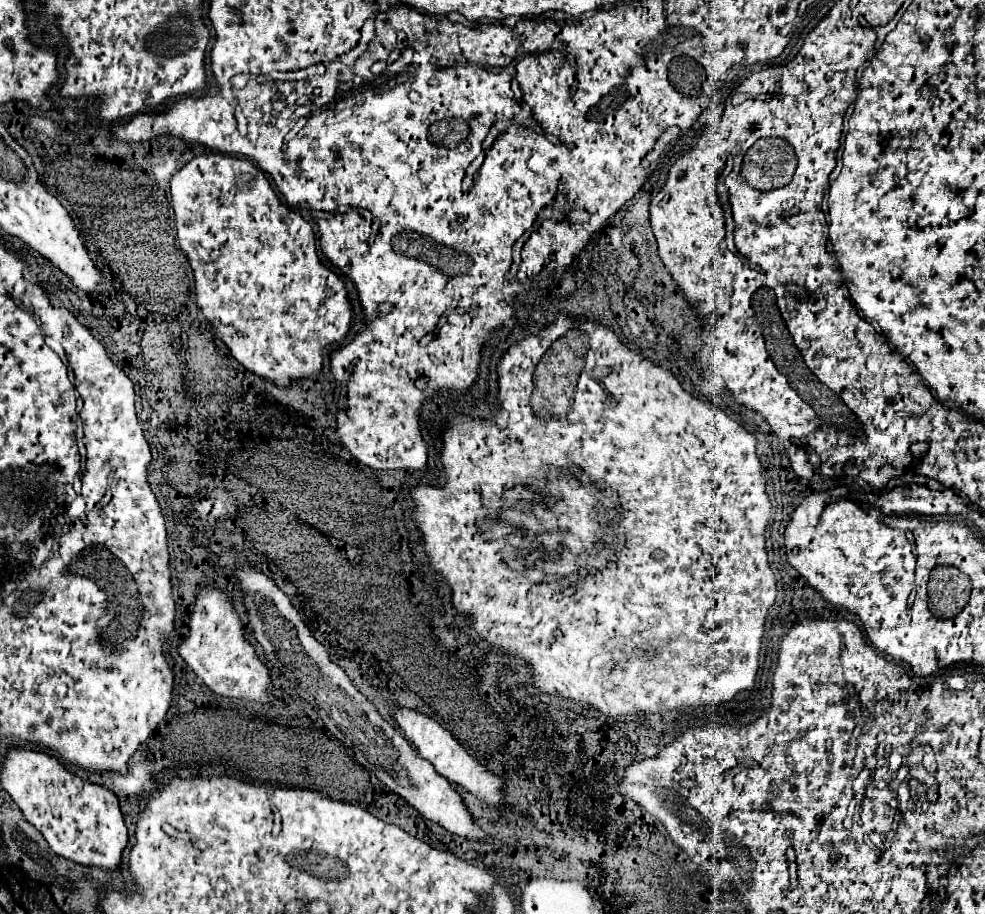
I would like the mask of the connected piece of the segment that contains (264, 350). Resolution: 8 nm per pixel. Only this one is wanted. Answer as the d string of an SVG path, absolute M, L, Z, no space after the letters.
M208 153L208 155L200 155L194 157L192 161L188 161L170 181L170 199L171 205L174 207L174 215L176 215L176 227L178 227L178 243L180 249L186 253L190 267L194 271L194 281L196 281L196 303L200 307L200 311L204 313L204 317L208 319L208 323L212 325L212 329L216 331L216 335L226 343L226 347L230 349L232 357L244 365L250 373L272 381L276 387L284 389L288 387L292 381L300 381L306 379L310 375L318 375L322 371L322 349L326 345L332 343L340 343L346 333L352 329L352 305L348 299L348 291L342 279L336 277L334 271L330 271L328 267L322 265L320 257L316 255L316 245L314 245L314 231L310 227L308 221L304 221L298 213L290 211L286 205L280 203L280 199L276 197L276 193L272 191L266 175L248 159L238 159L238 157L228 157L228 155L220 155L220 153Z

